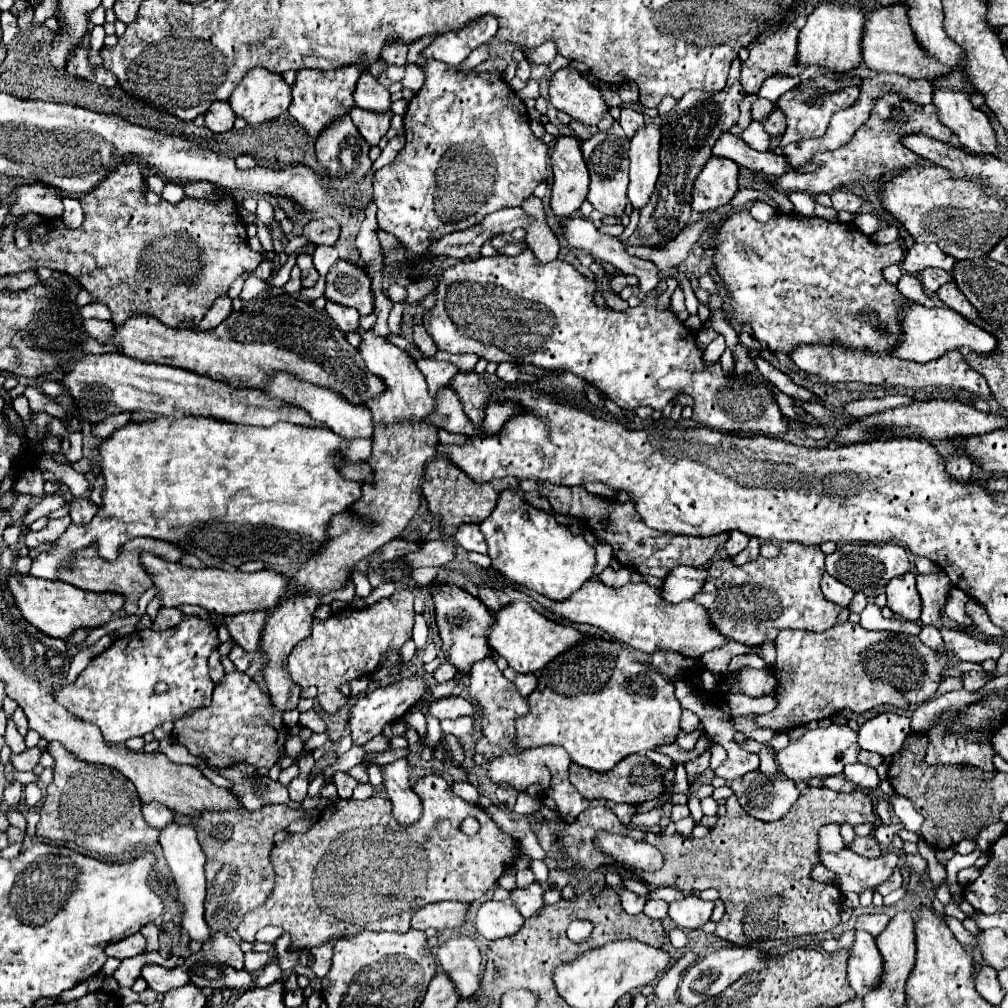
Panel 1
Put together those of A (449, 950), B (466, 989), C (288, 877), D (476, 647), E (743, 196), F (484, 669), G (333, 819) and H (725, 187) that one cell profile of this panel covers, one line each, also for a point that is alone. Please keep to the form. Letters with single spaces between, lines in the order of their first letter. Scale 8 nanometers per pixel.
A B
C G
D
E
F
H

